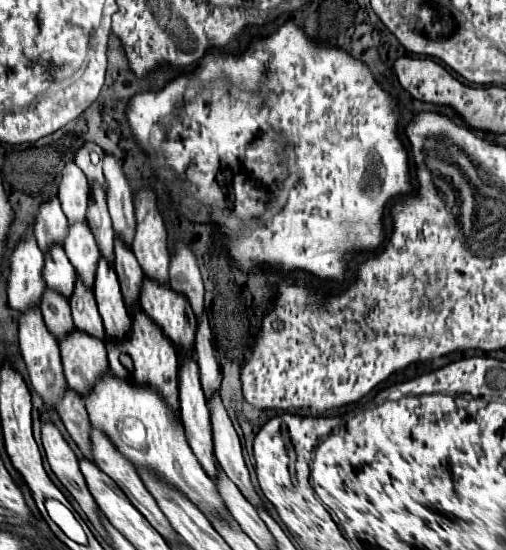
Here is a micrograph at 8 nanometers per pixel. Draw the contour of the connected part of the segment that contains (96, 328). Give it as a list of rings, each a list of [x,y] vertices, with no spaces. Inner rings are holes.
[[[76,281],[76,291],[70,301],[70,307],[72,307],[74,325],[78,331],[92,335],[96,339],[104,339],[104,325],[102,325],[102,317],[96,309],[96,299],[94,299],[92,291],[88,291],[84,285],[80,285],[80,281]]]

